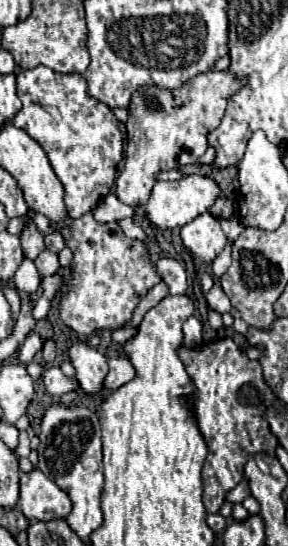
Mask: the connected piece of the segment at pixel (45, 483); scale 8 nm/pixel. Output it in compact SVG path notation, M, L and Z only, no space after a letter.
M32 469L20 475L20 511L30 521L52 521L64 519L70 509L70 497L60 491L42 471Z

